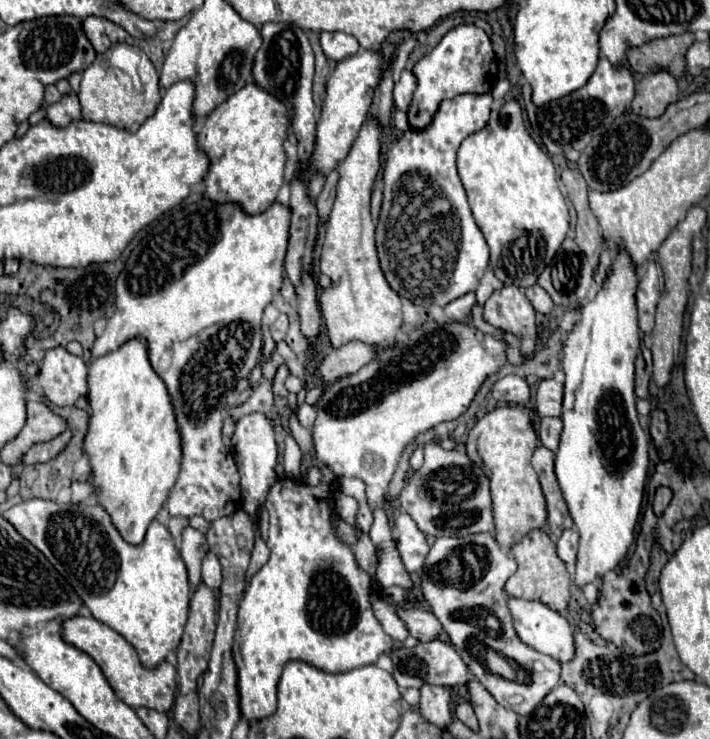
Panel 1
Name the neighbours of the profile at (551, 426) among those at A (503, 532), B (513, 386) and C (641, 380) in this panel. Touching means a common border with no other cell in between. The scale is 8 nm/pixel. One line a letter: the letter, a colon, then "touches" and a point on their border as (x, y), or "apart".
A: touches (537, 434)
B: apart
C: apart

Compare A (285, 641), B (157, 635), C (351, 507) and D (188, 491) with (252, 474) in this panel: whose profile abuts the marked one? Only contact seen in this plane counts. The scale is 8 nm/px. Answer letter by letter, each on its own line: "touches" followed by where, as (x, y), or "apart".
A: touches (264, 500)
B: apart
C: apart
D: touches (238, 473)

